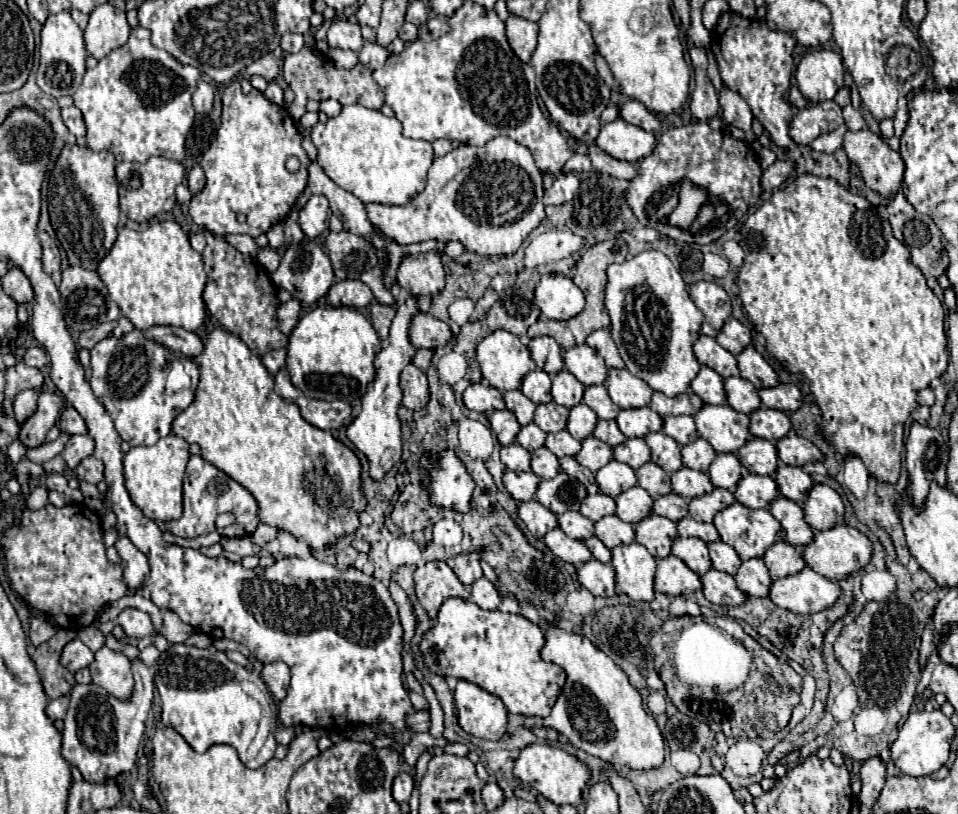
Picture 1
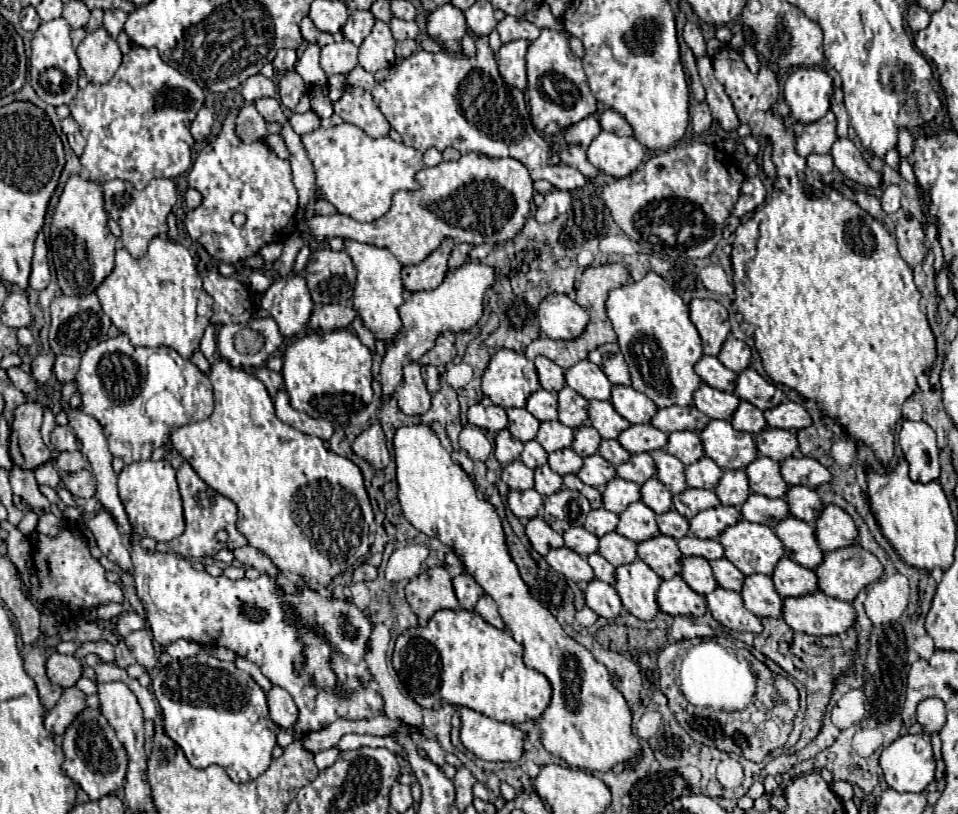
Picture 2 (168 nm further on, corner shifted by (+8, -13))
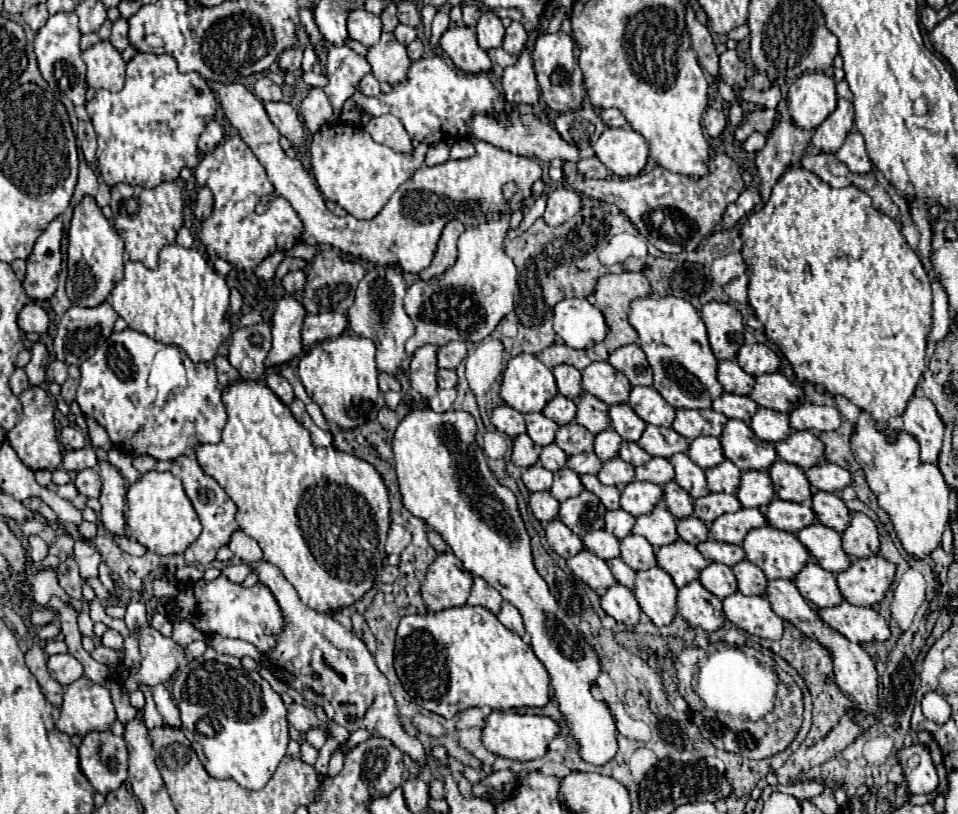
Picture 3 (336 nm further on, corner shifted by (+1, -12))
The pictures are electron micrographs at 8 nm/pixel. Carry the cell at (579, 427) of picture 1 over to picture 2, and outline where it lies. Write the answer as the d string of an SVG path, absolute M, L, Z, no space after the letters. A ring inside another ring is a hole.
M584 425L580 429L574 431L574 443L572 443L572 449L580 455L580 457L590 457L598 451L600 447L600 433L592 427L592 425Z

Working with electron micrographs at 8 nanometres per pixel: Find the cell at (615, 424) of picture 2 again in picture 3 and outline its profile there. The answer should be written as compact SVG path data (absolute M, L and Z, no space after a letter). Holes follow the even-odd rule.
M615 404L609 408L609 418L611 418L611 428L623 438L637 442L645 430L645 422L631 410L629 404Z

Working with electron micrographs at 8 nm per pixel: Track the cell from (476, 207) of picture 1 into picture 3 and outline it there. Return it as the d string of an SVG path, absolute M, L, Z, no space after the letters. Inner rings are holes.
M213 84L213 90L219 94L221 106L225 110L227 120L239 130L241 140L253 150L259 162L265 166L275 192L291 202L295 212L299 214L305 230L305 244L329 244L343 254L359 256L361 260L369 260L375 266L401 264L403 272L419 274L425 270L435 254L439 236L449 220L459 220L467 228L475 224L483 224L483 220L499 220L507 212L513 212L515 206L523 206L527 198L531 198L535 180L541 178L541 168L535 160L527 156L517 156L507 150L495 148L493 144L472 138L477 152L467 160L447 160L439 166L423 166L419 168L405 184L397 188L397 192L389 198L387 206L371 220L357 220L355 216L335 216L327 210L325 200L311 178L309 172L303 170L297 158L287 158L283 148L279 146L279 132L271 124L261 100L257 100L243 84ZM507 182L517 184L517 192L511 198L511 208L497 208L497 194L503 190Z

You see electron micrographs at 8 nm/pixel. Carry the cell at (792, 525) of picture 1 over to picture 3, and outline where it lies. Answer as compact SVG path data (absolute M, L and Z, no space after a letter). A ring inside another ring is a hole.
M815 522L797 532L801 544L809 550L813 562L817 562L823 570L839 574L849 568L849 556L841 548L841 536L833 530Z

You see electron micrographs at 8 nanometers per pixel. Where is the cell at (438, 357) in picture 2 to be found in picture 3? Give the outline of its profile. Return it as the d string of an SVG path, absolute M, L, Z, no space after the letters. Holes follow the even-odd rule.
M449 342L437 350L437 366L439 368L457 368L465 356L467 356L465 342Z

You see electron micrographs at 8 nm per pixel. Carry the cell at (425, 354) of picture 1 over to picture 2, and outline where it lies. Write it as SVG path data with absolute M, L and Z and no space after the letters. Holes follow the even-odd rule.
M422 367L422 373L424 373L424 381L426 381L426 387L430 393L438 391L440 389L440 371L436 367Z

